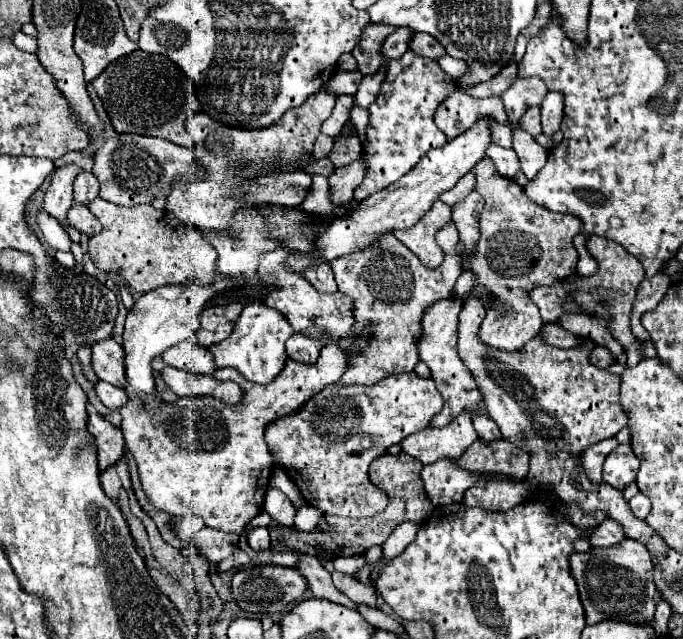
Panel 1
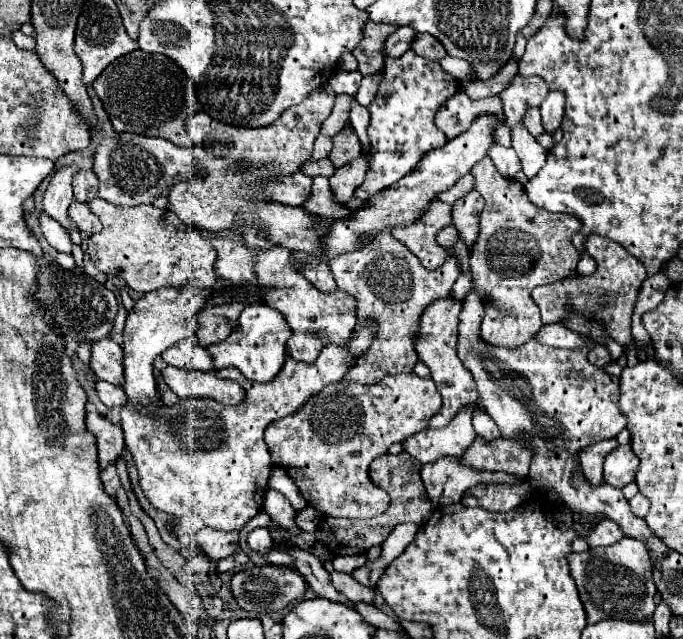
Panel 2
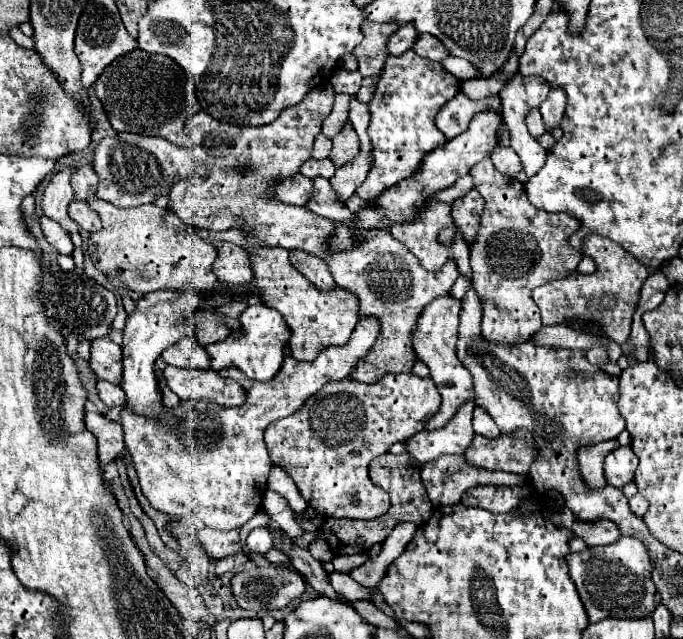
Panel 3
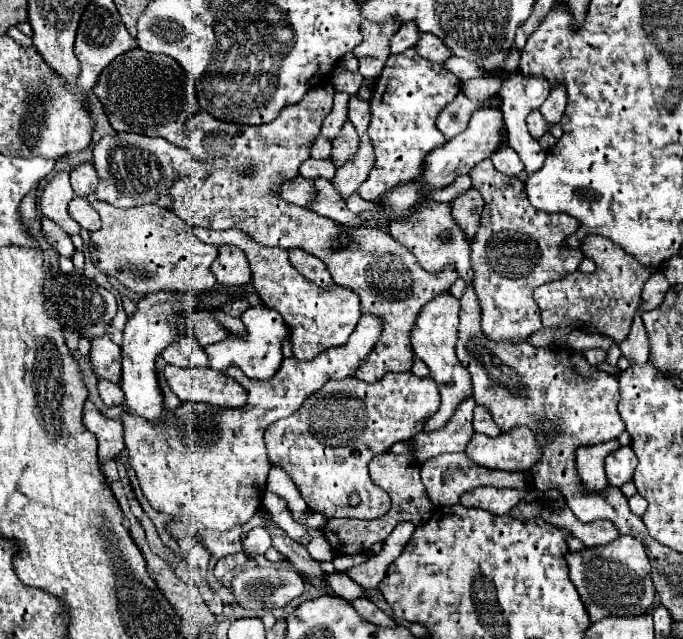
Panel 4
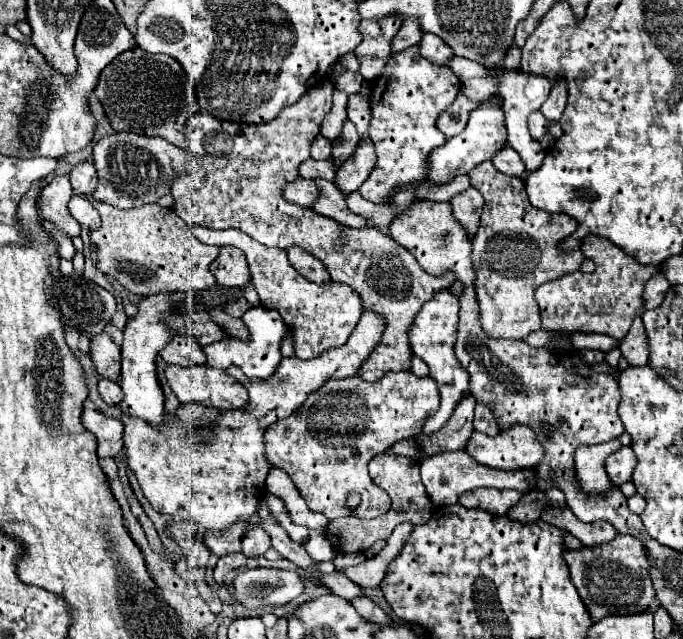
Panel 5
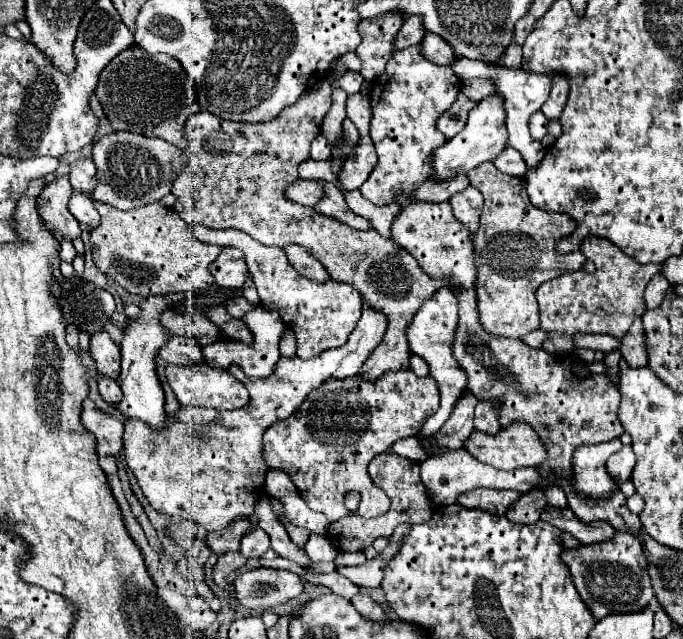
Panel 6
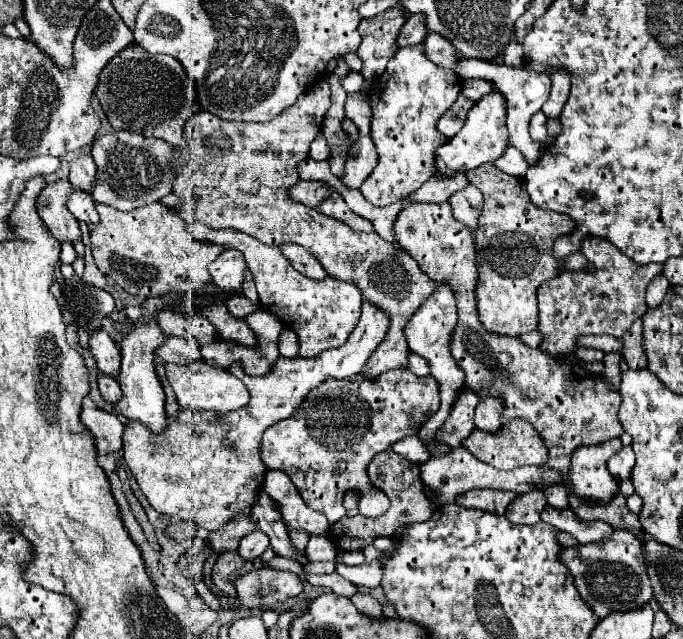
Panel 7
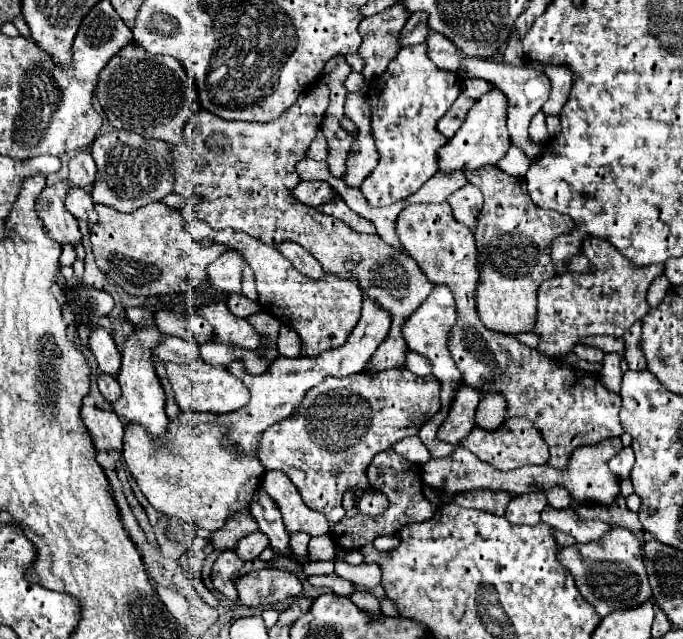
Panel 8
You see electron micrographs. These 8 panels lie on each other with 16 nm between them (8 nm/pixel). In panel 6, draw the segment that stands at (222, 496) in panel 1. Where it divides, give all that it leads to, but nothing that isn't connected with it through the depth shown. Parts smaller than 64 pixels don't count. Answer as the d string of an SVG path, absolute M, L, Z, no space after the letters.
M362 308L362 318L348 338L348 348L332 348L310 360L282 358L276 372L268 378L248 378L238 366L228 368L250 392L250 400L244 408L216 412L210 408L180 406L176 416L166 416L164 430L160 432L152 432L152 428L140 424L140 420L124 420L126 464L134 472L150 506L162 514L194 520L208 532L224 530L240 518L250 518L258 498L264 494L264 478L270 470L264 462L264 430L294 414L306 396L320 388L324 380L346 378L346 366L348 376L356 376L364 360L372 354L372 348L380 344L386 326L384 314Z

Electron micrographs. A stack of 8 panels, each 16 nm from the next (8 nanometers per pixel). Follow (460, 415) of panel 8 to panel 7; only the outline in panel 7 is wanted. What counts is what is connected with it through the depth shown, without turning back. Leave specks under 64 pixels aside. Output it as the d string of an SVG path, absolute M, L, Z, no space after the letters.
M466 388L464 392L460 392L444 426L436 432L436 442L450 448L460 448L462 442L474 430L474 408L476 408L476 394Z

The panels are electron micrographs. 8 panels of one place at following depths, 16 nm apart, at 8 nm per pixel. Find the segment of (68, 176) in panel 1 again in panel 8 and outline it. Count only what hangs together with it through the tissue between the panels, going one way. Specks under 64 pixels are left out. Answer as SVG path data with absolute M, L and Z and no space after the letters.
M62 180L54 186L46 186L38 200L36 200L36 212L42 220L46 232L60 244L76 244L80 242L80 230L78 220L64 208L64 196L68 194L70 182Z

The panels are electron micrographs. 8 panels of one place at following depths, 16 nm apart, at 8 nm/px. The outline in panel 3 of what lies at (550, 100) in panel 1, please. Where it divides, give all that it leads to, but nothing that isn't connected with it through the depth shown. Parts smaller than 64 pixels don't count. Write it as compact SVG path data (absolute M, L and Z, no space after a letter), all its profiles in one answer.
M560 88L550 90L548 98L546 98L546 100L542 102L542 106L540 106L546 132L552 132L554 128L560 126L560 120L562 120L562 116L564 116L564 106L566 106L566 96L564 96L564 92L560 92Z

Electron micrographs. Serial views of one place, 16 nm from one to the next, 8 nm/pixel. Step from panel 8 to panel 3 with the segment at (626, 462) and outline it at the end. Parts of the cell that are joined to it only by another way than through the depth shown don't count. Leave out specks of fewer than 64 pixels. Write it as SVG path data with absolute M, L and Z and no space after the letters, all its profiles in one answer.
M618 446L612 454L606 456L606 482L610 486L622 488L634 480L638 466L624 466L624 446Z

